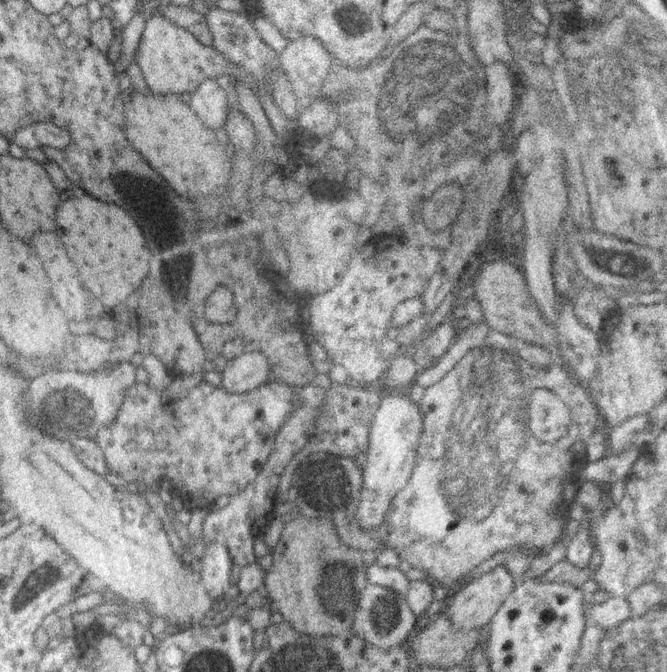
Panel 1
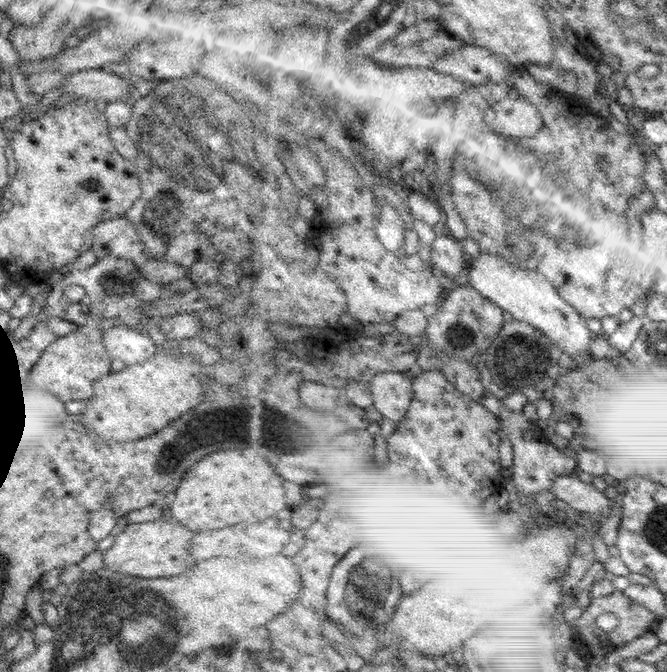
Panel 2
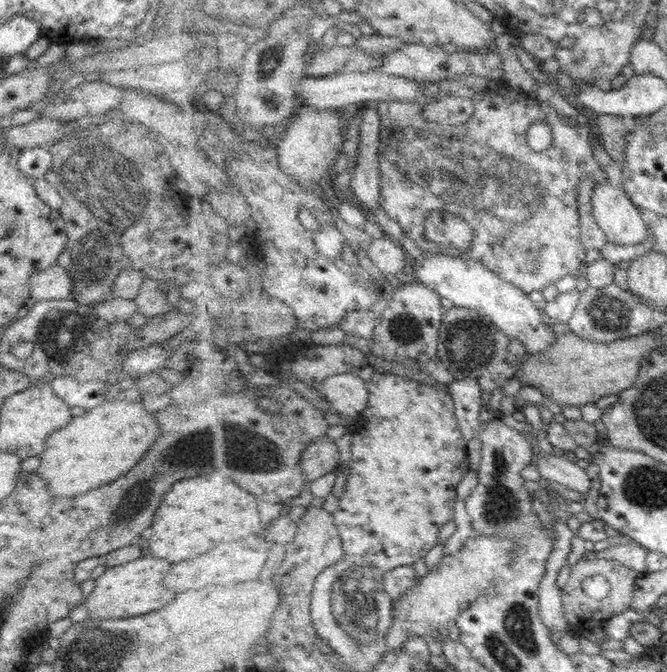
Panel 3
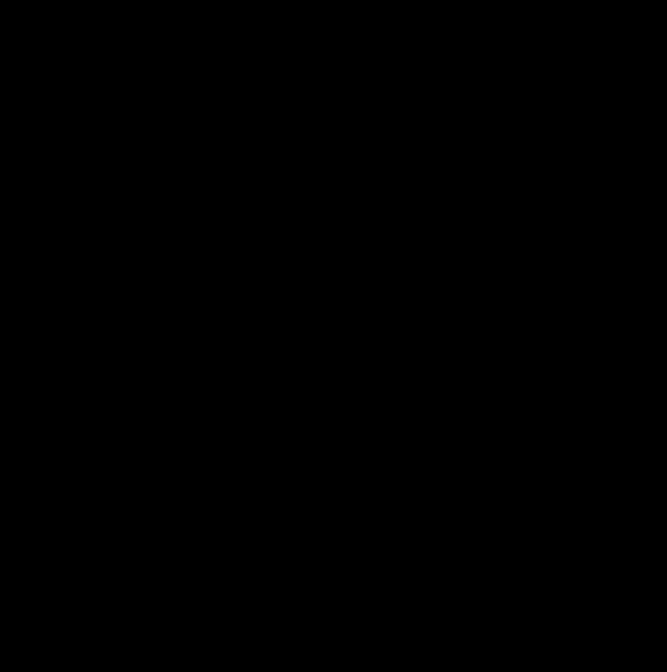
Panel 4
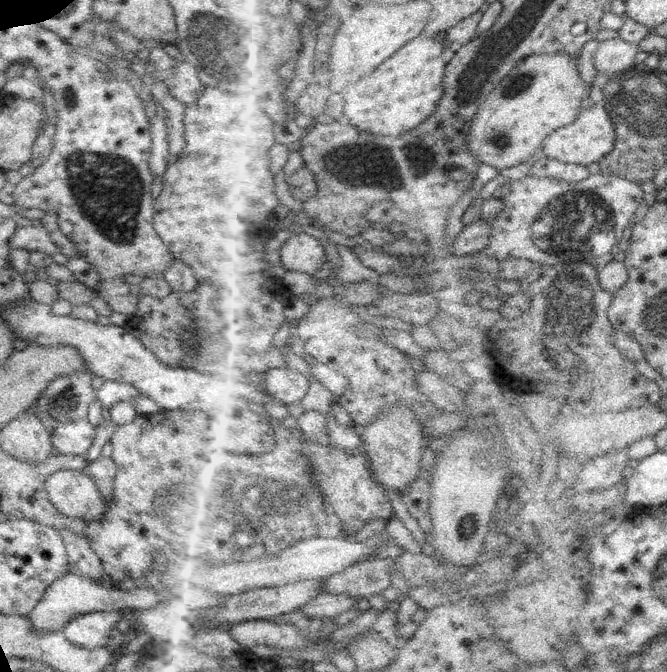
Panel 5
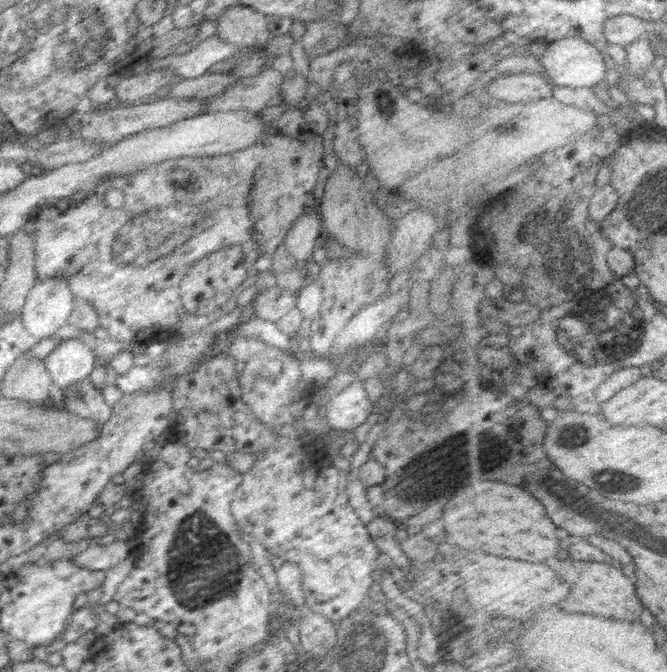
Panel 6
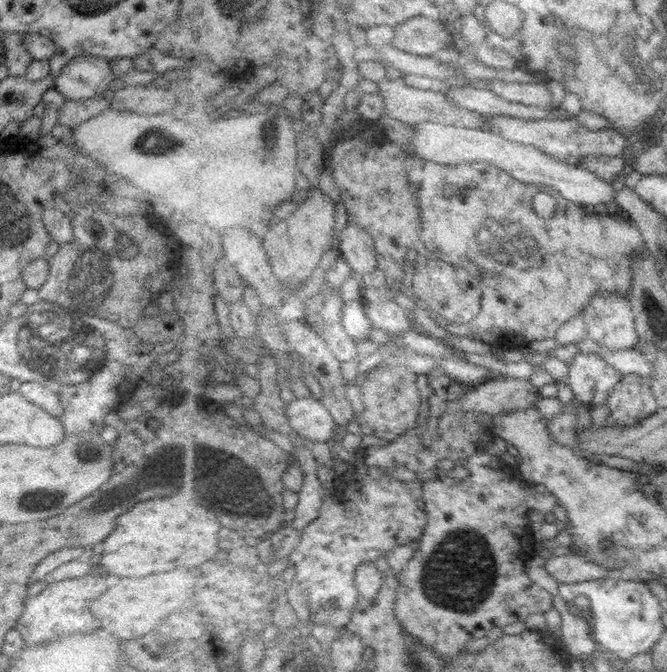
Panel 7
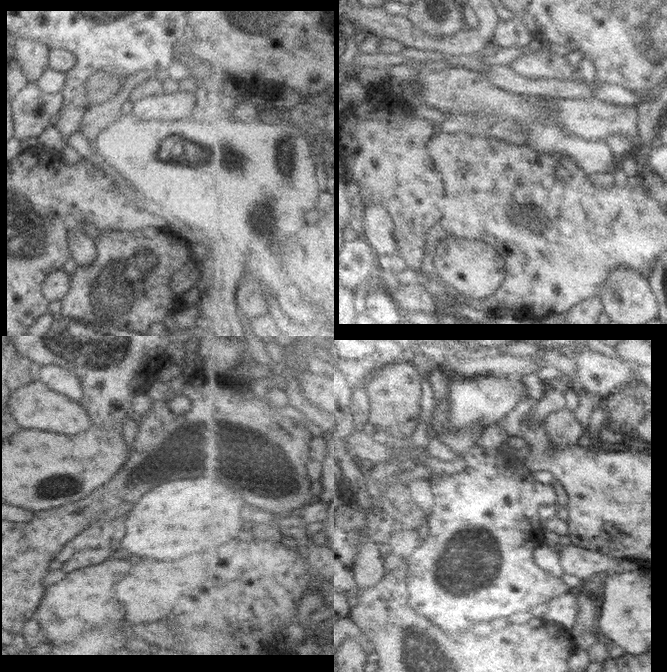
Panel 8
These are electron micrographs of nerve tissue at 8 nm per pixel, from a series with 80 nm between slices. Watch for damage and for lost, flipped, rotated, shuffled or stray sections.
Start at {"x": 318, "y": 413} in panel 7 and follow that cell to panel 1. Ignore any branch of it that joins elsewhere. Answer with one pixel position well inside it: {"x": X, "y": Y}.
{"x": 251, "y": 371}

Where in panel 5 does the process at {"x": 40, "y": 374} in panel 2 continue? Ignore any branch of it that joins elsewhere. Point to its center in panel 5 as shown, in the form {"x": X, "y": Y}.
{"x": 587, "y": 140}

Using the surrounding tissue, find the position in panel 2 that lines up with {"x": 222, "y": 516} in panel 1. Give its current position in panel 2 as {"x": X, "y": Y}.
{"x": 521, "y": 465}

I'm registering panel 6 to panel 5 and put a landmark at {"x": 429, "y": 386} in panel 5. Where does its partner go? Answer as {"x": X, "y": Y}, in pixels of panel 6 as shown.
{"x": 406, "y": 241}

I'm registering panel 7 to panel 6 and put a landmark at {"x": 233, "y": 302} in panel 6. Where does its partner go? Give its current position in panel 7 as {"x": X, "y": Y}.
{"x": 426, "y": 312}

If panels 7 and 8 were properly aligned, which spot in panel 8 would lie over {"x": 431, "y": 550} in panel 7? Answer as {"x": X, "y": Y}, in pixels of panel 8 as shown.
{"x": 438, "y": 542}

